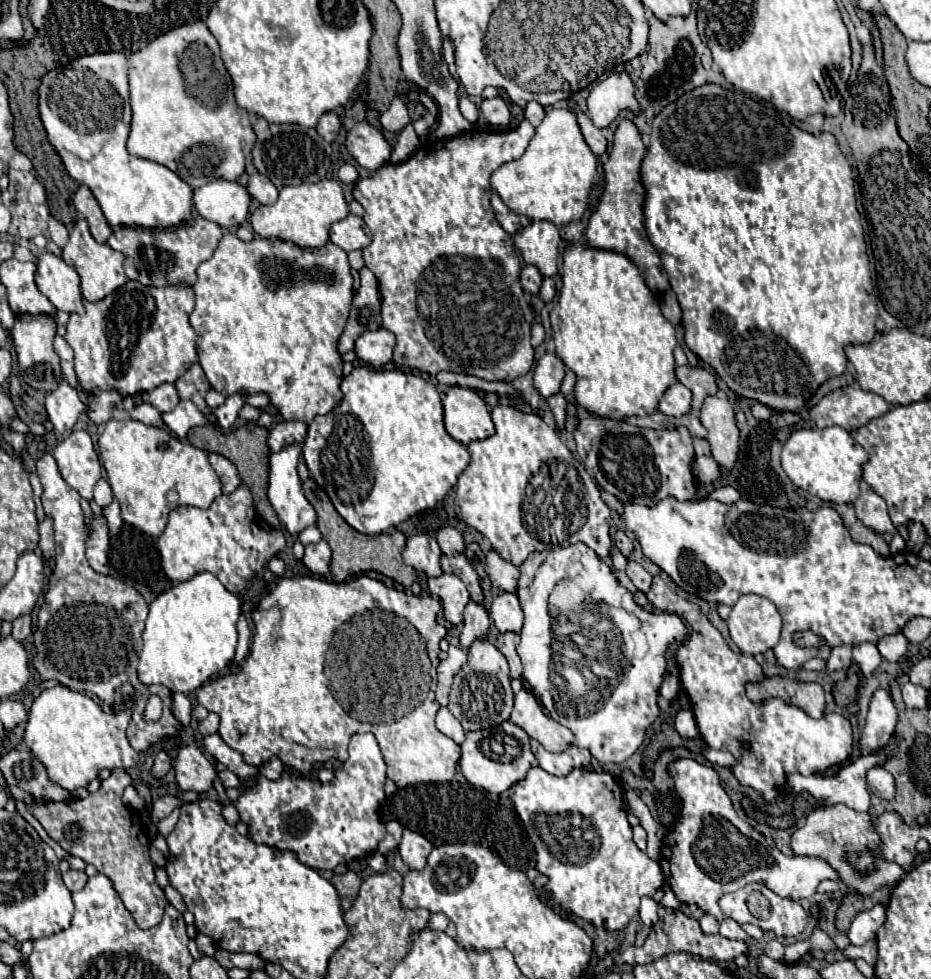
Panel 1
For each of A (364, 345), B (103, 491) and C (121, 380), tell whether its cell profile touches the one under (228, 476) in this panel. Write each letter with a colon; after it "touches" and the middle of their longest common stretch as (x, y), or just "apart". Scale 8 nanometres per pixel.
A: apart
B: apart
C: apart

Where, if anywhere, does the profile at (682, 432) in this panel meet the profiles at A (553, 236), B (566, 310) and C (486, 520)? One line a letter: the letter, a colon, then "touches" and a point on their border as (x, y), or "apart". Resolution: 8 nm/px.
A: apart
B: touches (604, 416)
C: touches (588, 471)

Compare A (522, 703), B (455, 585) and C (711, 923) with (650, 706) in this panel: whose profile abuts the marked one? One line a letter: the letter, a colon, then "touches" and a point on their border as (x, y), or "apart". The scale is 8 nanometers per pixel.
A: touches (549, 714)
B: apart
C: apart

